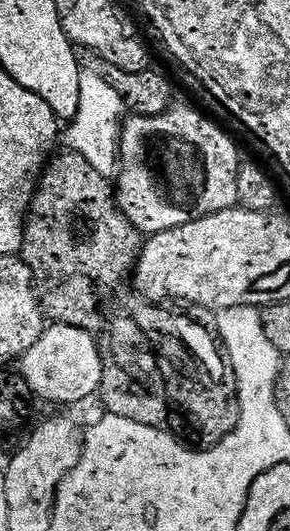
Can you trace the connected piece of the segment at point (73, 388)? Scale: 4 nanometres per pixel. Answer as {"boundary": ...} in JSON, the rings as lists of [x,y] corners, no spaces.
{"boundary":[[[50,323],[39,342],[20,357],[19,374],[31,386],[34,397],[50,400],[53,404],[81,404],[88,396],[98,395],[103,366],[97,341],[89,332],[70,324]]]}

